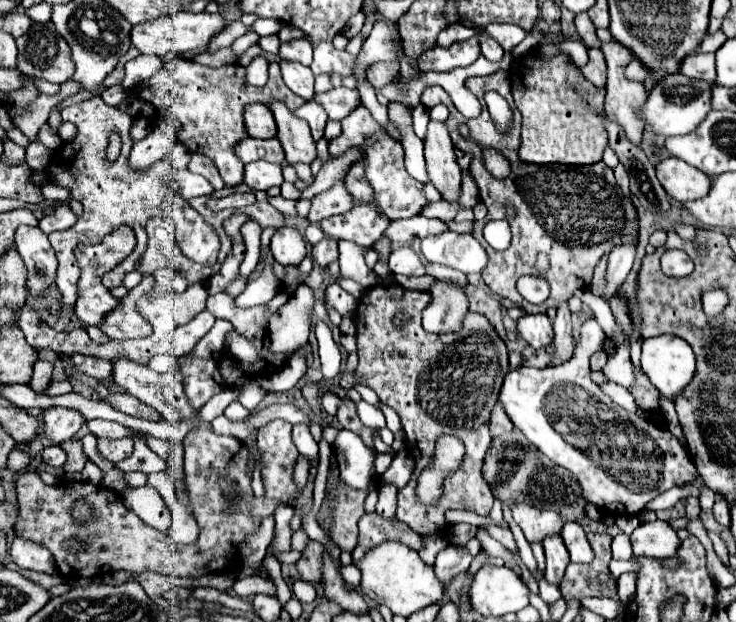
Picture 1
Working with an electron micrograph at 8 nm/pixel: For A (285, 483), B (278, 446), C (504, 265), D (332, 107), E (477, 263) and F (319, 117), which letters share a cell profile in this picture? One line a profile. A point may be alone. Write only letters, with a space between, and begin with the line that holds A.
A B
C
D
E
F

